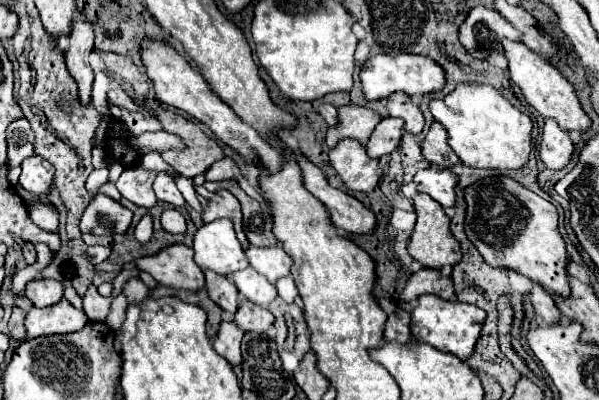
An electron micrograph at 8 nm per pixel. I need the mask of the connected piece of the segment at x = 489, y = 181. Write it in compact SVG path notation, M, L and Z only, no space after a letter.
M491 176L475 182L465 190L465 200L465 232L487 264L515 270L549 294L563 298L571 294L567 276L567 264L571 258L565 240L557 230L557 208L551 202L539 198L507 176Z

